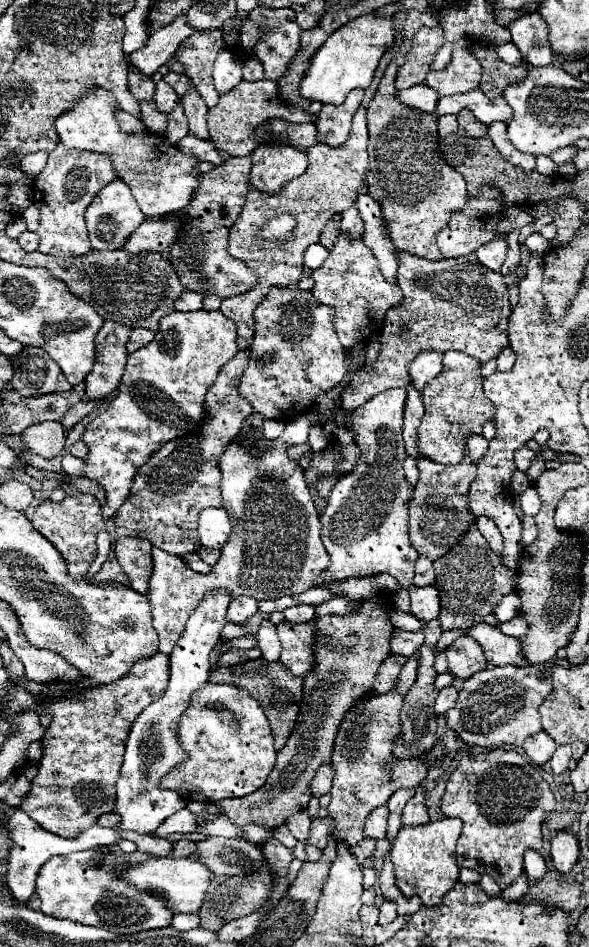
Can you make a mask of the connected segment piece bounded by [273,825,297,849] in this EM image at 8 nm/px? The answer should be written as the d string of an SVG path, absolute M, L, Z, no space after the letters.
M281 825L281 827L277 827L277 829L273 829L273 837L277 837L285 847L289 847L289 849L293 849L295 845L297 845L297 839L289 833L289 829L285 827L285 825Z

